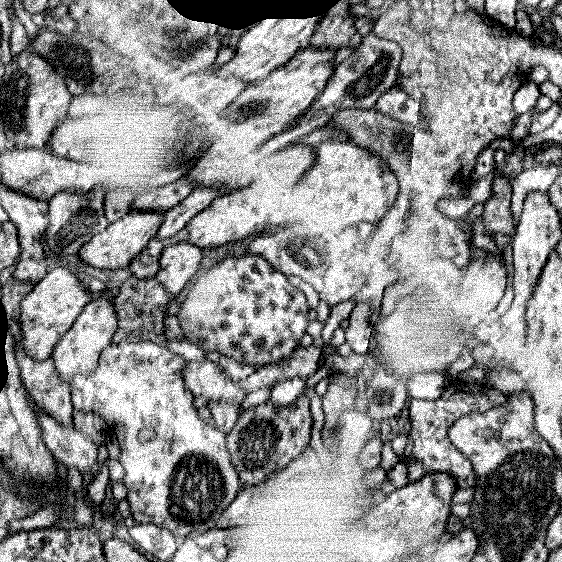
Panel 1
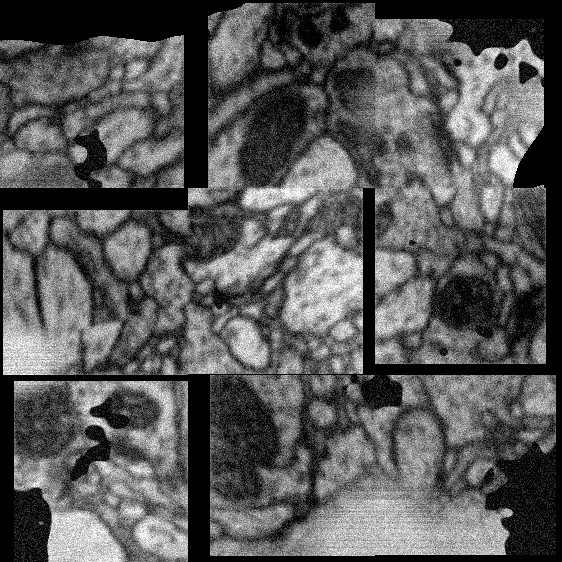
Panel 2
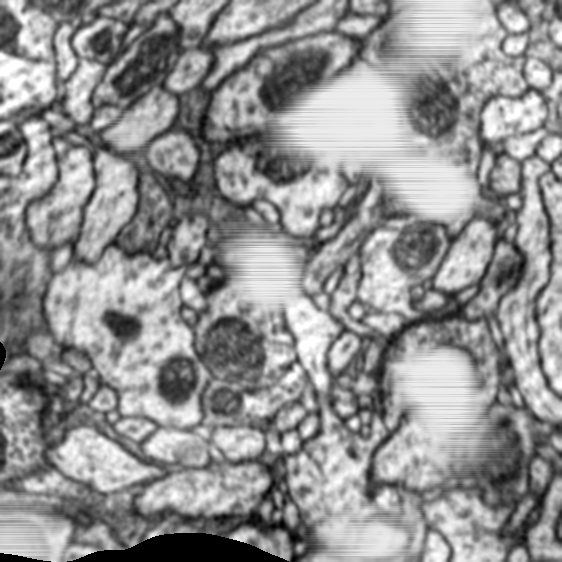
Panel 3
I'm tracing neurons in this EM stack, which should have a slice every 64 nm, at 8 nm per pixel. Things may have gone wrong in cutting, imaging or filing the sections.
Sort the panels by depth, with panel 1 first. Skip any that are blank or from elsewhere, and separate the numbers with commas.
1, 3, 2

